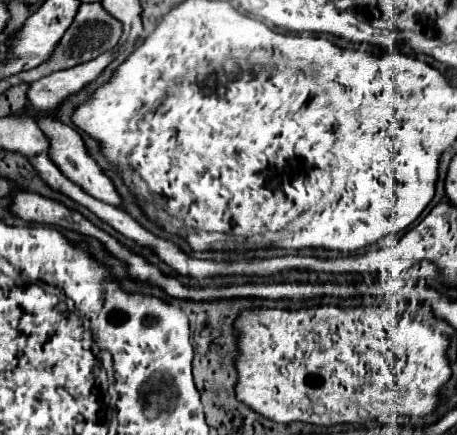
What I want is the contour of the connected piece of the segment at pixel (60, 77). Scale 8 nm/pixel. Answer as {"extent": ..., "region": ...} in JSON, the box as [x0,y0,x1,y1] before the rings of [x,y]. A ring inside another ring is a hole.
{"extent":[26,48,116,112],"region":[[[116,48],[110,52],[104,52],[102,56],[90,60],[86,64],[78,64],[74,68],[52,72],[50,76],[44,76],[42,80],[32,82],[30,88],[26,90],[28,102],[36,110],[42,110],[42,112],[54,110],[64,98],[78,92],[84,84],[92,82],[112,62],[114,52],[116,52]]]}

